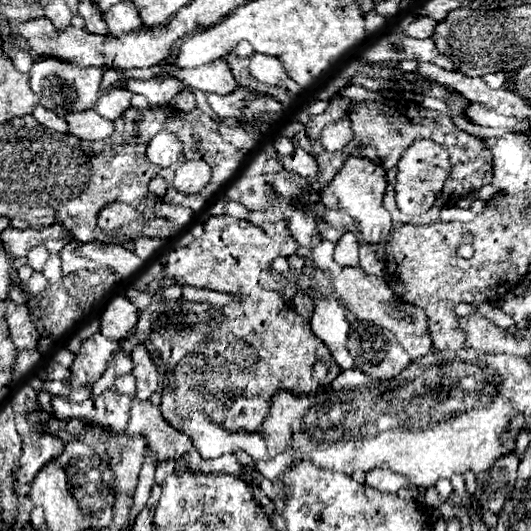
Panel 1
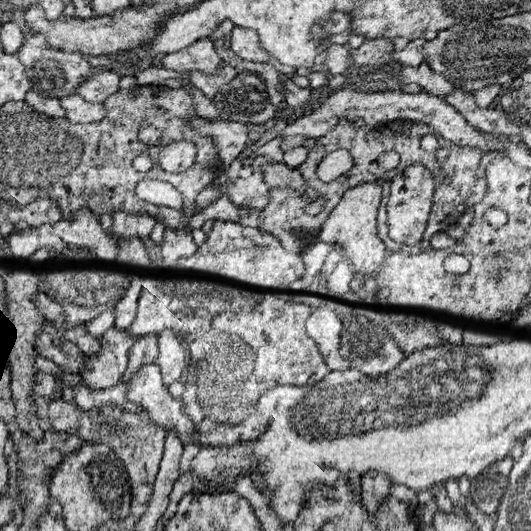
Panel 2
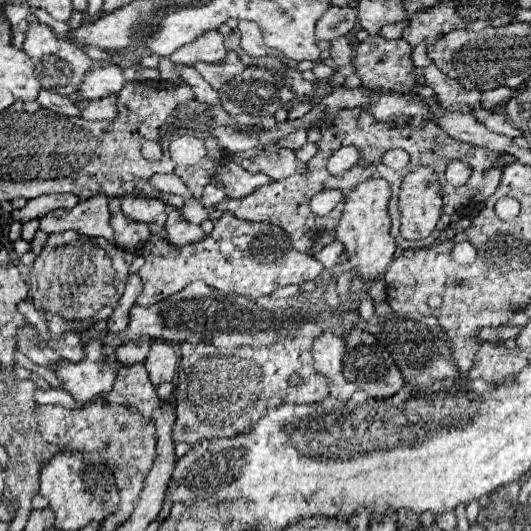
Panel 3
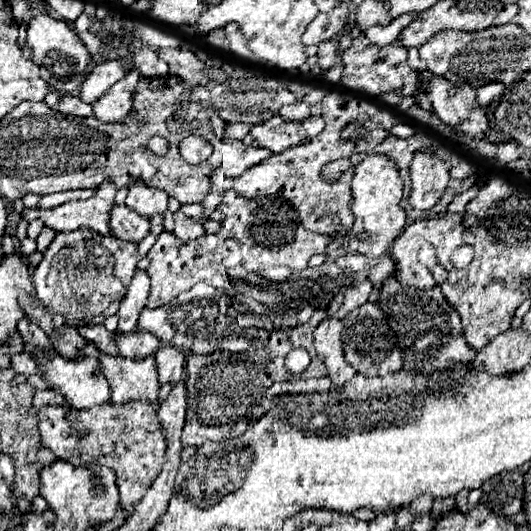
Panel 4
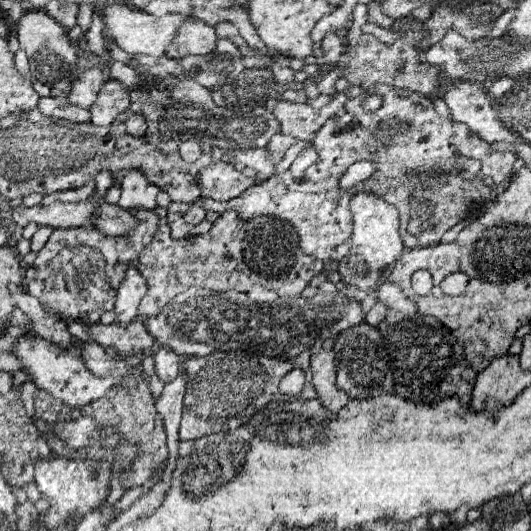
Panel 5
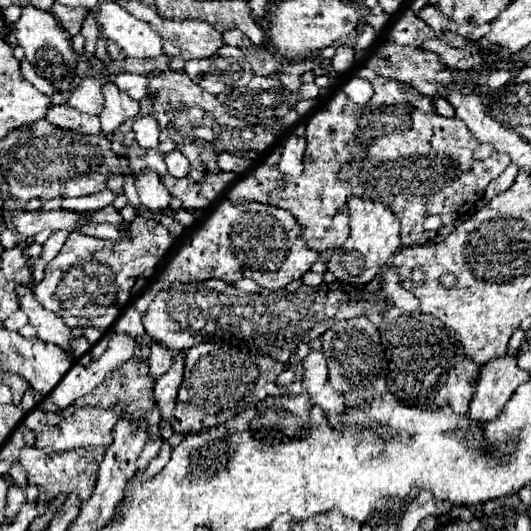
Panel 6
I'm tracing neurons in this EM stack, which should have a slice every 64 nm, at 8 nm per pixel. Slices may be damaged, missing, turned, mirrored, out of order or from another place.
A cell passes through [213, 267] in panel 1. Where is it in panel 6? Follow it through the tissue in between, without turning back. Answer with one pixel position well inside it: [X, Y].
[258, 241]

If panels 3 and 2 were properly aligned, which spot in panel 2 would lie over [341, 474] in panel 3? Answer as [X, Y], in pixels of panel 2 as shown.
[335, 452]

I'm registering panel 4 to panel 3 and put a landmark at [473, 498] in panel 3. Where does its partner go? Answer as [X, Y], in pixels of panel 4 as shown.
[475, 480]

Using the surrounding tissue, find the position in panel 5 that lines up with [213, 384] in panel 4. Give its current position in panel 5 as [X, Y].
[208, 381]

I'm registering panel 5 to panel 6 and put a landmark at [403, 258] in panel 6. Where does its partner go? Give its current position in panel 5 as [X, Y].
[408, 263]

